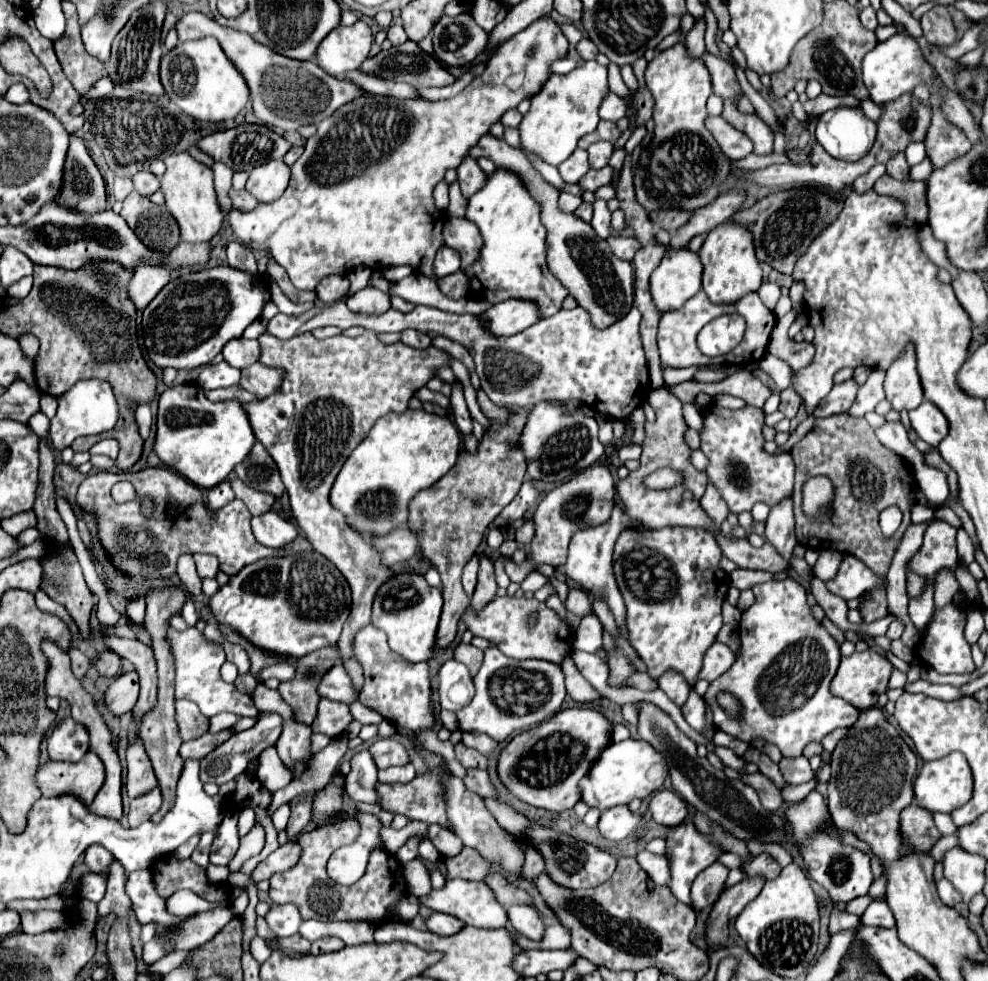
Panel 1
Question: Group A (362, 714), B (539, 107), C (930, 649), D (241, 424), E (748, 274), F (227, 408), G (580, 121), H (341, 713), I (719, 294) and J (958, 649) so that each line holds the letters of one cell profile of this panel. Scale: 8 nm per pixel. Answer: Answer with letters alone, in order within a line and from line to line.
A
B G
C J
D F
E I
H

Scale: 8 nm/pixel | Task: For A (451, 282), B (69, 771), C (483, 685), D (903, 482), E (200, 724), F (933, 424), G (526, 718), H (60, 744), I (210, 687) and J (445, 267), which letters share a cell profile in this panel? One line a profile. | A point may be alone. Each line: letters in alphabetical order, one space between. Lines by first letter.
A
B
C G
D
E
F
H
I
J

